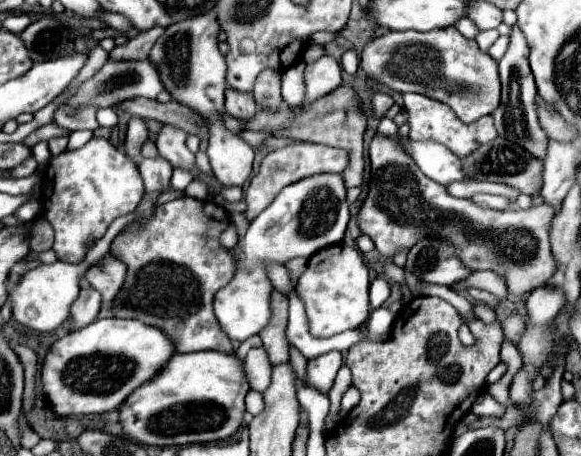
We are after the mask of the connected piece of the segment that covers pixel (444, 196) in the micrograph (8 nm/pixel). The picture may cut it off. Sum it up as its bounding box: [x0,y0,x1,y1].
[359,136,557,294]

